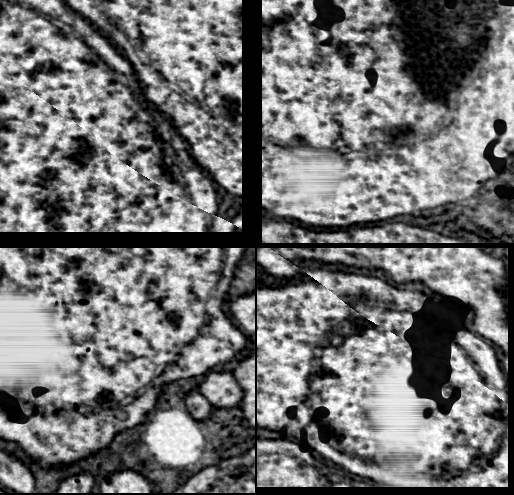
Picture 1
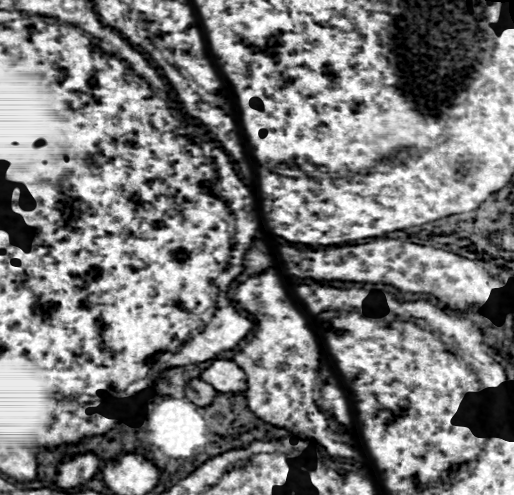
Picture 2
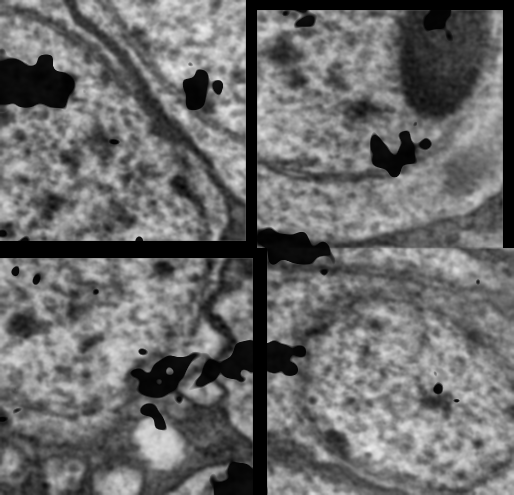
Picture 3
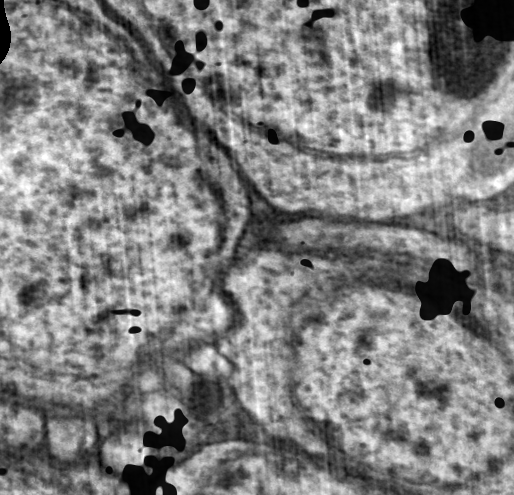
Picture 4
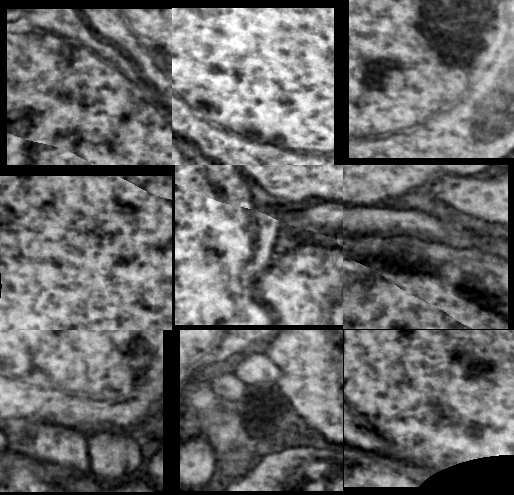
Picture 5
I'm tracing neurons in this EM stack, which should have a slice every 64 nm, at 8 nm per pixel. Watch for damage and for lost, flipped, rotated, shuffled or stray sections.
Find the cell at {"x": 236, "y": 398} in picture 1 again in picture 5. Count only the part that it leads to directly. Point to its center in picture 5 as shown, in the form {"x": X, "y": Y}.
{"x": 258, "y": 368}

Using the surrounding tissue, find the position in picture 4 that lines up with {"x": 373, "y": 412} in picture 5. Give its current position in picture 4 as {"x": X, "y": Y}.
{"x": 322, "y": 418}

